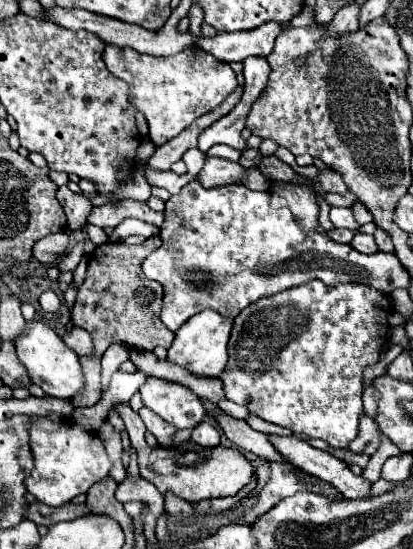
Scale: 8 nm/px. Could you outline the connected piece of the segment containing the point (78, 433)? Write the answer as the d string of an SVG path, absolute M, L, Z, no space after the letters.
M39 417L31 421L31 451L35 457L35 469L29 479L25 479L27 491L35 495L37 501L45 505L63 505L77 497L79 493L87 493L87 489L109 475L111 461L105 453L103 441L95 433L87 433L79 429L75 423L53 423L47 417Z

